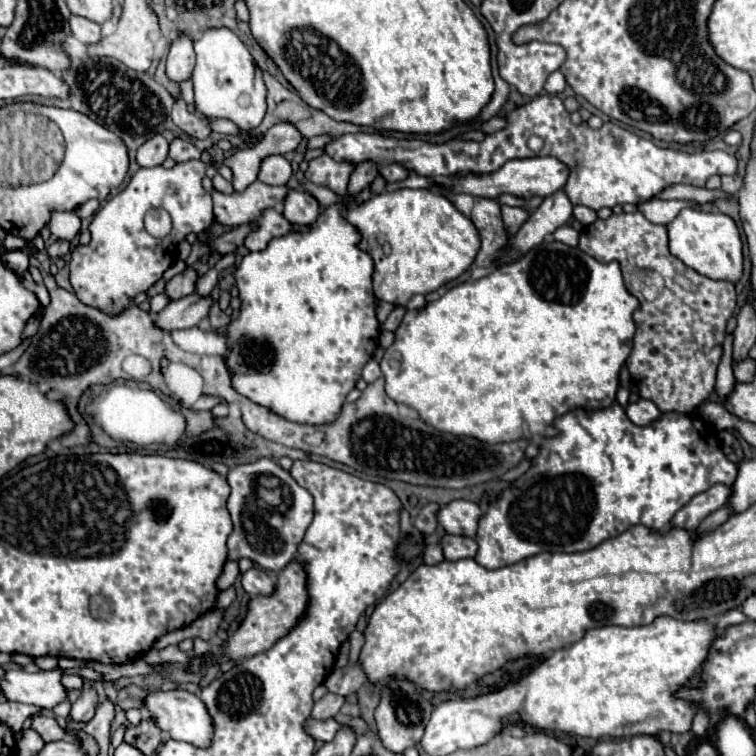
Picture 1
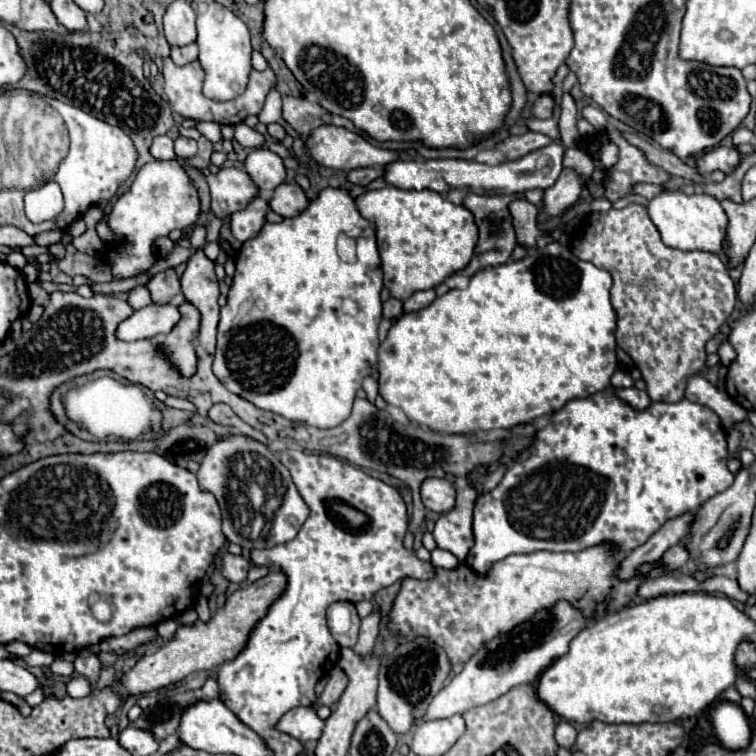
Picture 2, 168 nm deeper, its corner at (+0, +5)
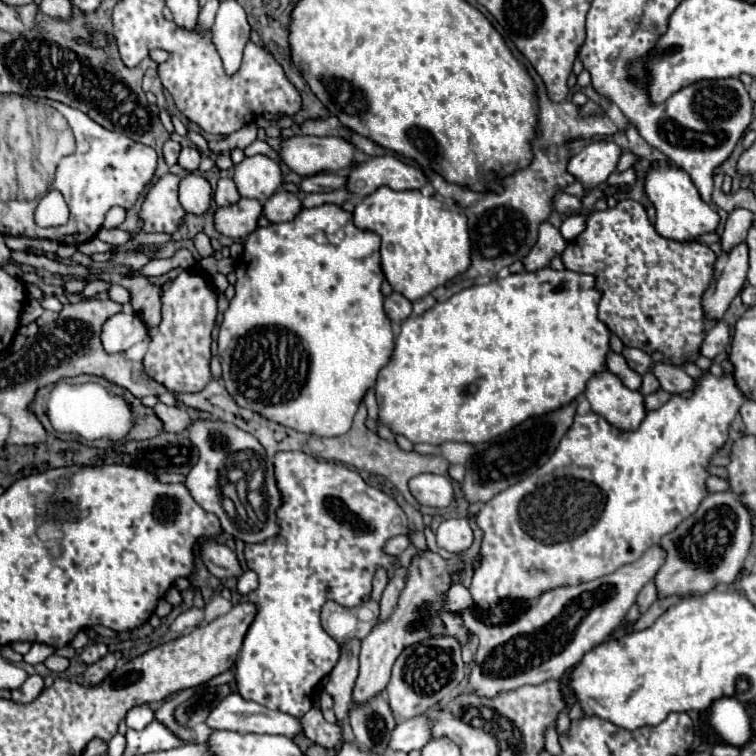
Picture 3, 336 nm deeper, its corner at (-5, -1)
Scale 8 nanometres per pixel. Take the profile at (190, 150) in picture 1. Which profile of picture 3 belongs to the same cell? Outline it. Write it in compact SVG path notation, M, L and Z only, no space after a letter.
M195 146L191 148L183 148L181 154L179 154L179 166L187 172L195 172L199 168L199 162L201 162L201 154Z

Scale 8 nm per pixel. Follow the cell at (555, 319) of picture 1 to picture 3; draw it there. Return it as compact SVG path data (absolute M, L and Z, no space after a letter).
M543 268L537 272L519 272L511 274L505 280L489 282L489 284L475 284L471 288L465 288L457 294L453 294L445 302L437 302L431 310L409 316L401 322L401 332L395 340L395 350L391 362L379 372L377 384L375 384L375 396L379 404L379 422L387 426L393 434L405 436L413 444L433 444L441 446L445 442L467 442L467 444L481 444L489 442L491 438L505 434L507 430L515 428L519 422L535 416L535 414L547 414L547 410L557 410L559 406L565 406L567 402L575 400L583 390L587 380L601 372L605 368L605 356L609 352L609 328L599 322L597 318L597 302L601 294L595 290L595 278L585 274L575 274L571 270L553 270Z

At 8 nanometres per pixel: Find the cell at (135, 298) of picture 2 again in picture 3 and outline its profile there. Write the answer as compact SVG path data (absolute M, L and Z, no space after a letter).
M111 284L109 290L107 290L107 296L113 302L119 302L119 304L129 304L129 300L131 300L131 294L123 286L119 286L119 284Z

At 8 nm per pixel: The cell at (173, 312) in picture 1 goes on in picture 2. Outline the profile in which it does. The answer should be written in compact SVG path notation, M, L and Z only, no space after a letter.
M150 304L136 310L134 316L118 326L120 340L142 340L152 336L166 336L180 320L176 304Z

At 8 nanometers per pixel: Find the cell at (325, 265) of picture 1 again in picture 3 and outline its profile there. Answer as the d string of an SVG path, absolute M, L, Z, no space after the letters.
M323 204L317 208L301 210L291 222L283 224L269 224L267 228L257 228L251 232L245 240L247 254L243 248L243 262L241 268L237 268L237 282L235 282L235 296L229 302L229 308L223 314L223 324L219 330L219 358L223 366L223 382L227 392L235 398L235 402L241 408L253 410L261 414L267 420L273 420L281 426L293 428L297 432L307 432L315 436L343 436L353 422L353 416L357 412L357 406L363 398L363 394L375 386L375 378L383 366L389 364L395 338L391 330L391 322L383 310L383 294L381 294L381 282L383 272L379 266L379 236L367 230L359 230L353 224L353 218L349 212L345 212L337 204Z

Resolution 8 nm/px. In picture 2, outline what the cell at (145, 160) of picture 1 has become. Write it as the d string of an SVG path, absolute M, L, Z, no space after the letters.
M156 136L152 146L150 146L150 154L156 160L172 160L172 158L176 158L172 138L168 138L168 136Z

